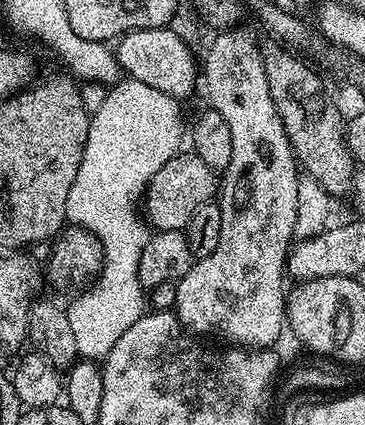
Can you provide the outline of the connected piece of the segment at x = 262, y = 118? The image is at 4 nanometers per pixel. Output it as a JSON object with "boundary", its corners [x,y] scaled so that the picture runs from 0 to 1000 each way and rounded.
{"boundary":[[[641,64],[611,68],[592,80],[595,87],[573,106],[573,118],[562,125],[562,191],[556,181],[556,209],[573,216],[570,245],[622,287],[622,299],[633,306],[633,384],[611,400],[611,414],[600,426],[600,480],[611,506],[611,546],[600,551],[600,581],[578,591],[578,600],[537,607],[521,635],[482,664],[485,692],[479,694],[479,734],[485,748],[507,767],[510,776],[529,788],[551,784],[586,784],[595,793],[608,793],[608,805],[638,816],[679,816],[688,821],[734,821],[756,814],[759,800],[770,793],[770,781],[786,774],[786,640],[784,614],[792,605],[797,579],[808,560],[808,506],[819,496],[819,391],[814,369],[803,362],[797,336],[786,327],[786,308],[775,299],[775,280],[764,280],[764,261],[753,261],[753,242],[742,233],[742,205],[732,205],[732,167],[721,158],[718,108],[704,106],[704,87],[674,64]]]}

